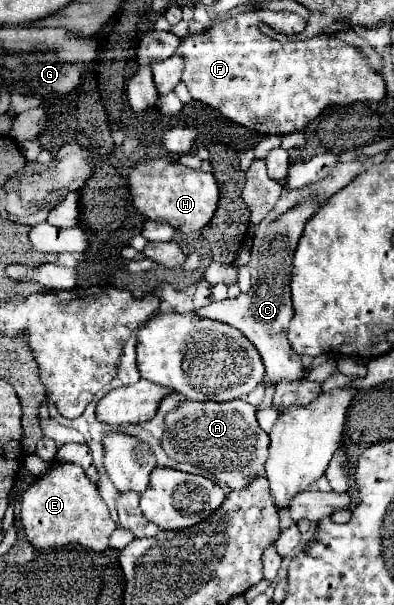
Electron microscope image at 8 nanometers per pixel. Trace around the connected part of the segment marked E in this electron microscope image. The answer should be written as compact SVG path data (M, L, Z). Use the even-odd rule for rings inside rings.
M53 460L49 472L39 476L21 494L19 522L35 548L61 548L69 544L79 544L95 552L107 548L109 534L117 528L107 504L97 492L97 486L89 482L83 468L79 464L59 460Z

